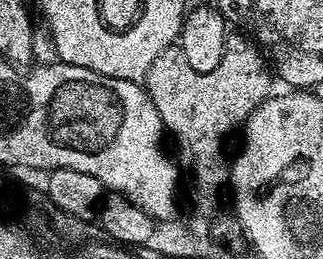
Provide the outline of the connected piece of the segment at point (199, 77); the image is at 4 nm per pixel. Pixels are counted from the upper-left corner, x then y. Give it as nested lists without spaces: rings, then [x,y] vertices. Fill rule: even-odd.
[[[233,33],[226,37],[221,63],[209,73],[193,70],[180,45],[172,44],[153,60],[143,79],[164,129],[172,133],[177,142],[180,167],[191,172],[193,200],[201,210],[209,209],[217,192],[228,183],[229,170],[223,154],[225,138],[246,123],[252,111],[266,101],[271,92],[271,72],[264,53],[250,37]]]

